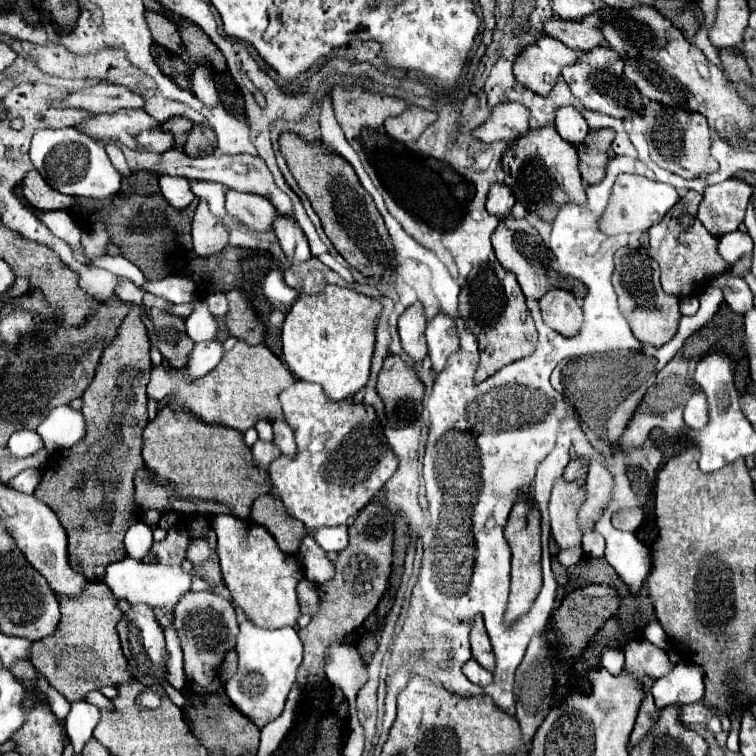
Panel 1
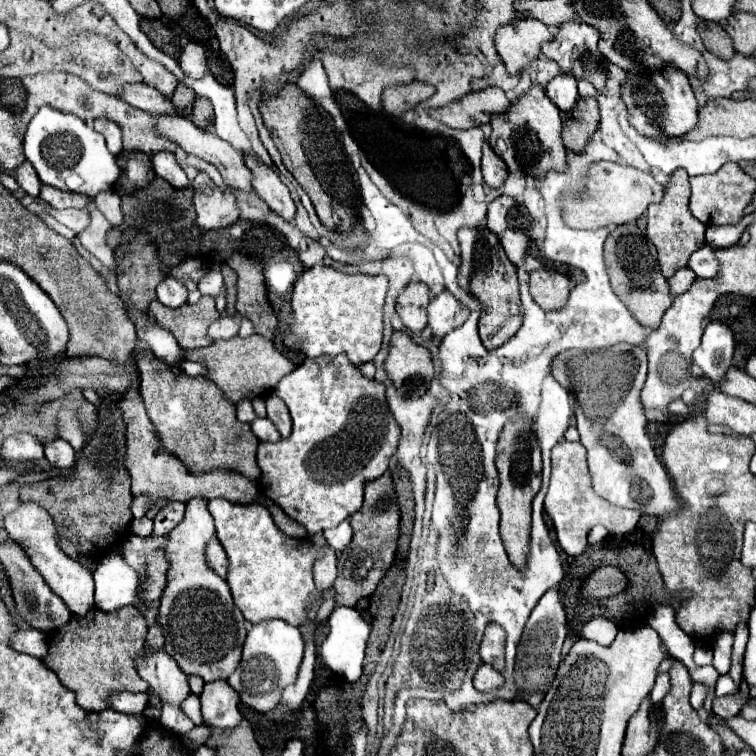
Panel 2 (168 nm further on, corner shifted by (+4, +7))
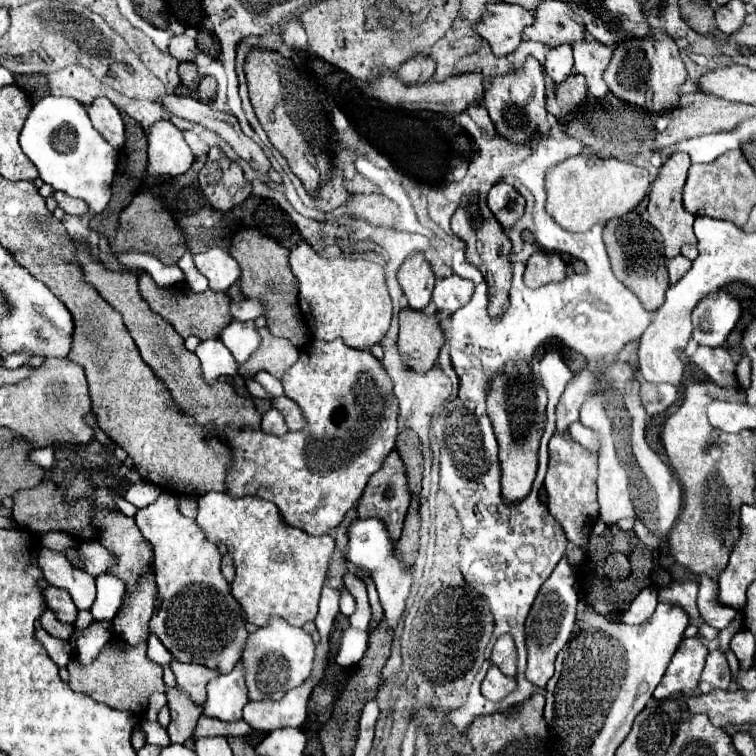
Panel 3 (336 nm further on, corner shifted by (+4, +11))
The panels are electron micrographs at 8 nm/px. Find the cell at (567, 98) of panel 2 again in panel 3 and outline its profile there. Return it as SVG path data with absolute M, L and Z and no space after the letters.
M560 44L560 46L548 48L544 70L552 76L554 82L566 80L572 74L572 68L574 68L574 60L572 60L572 46L570 44Z

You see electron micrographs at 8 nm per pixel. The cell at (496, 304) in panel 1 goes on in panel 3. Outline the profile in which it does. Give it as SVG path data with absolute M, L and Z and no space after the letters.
M466 192L458 210L452 216L452 232L466 242L466 256L486 278L488 282L488 298L490 298L490 316L498 316L506 310L508 304L508 290L512 282L512 268L510 268L510 238L506 236L500 222L490 212L486 200L482 200L474 192Z

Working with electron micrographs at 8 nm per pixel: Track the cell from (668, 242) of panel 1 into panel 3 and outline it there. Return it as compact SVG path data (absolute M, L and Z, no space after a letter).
M676 152L676 154L668 156L668 160L660 166L660 174L656 176L656 180L650 186L650 200L648 200L650 218L648 220L662 234L668 258L678 256L682 244L696 244L696 236L692 232L694 216L682 206L682 188L684 188L688 168L690 168L690 156L684 152Z

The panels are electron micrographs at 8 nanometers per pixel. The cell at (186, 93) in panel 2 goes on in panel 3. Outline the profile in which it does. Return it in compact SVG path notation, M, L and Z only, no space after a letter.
M182 62L178 72L180 72L180 78L182 78L182 84L188 90L196 90L196 86L200 84L200 74L198 74L196 64L194 62Z

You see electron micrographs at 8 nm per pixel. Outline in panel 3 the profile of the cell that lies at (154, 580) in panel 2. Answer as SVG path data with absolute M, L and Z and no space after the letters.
M148 574L140 580L136 590L130 594L130 598L124 602L122 610L114 618L116 636L132 646L146 642L150 634L148 622L154 612L154 600L156 600L156 582L154 574Z

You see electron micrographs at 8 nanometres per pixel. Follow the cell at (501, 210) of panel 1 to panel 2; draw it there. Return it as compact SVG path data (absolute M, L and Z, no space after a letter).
M486 142L484 144L484 156L482 156L482 176L484 176L484 182L490 186L490 188L500 188L508 176L508 168L504 164L504 160L500 160L490 144Z

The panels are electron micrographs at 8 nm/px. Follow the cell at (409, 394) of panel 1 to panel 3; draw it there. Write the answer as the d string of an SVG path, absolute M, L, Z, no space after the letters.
M400 310L400 338L398 350L410 368L416 372L428 372L438 360L438 352L444 346L444 332L436 316L426 316L422 310Z

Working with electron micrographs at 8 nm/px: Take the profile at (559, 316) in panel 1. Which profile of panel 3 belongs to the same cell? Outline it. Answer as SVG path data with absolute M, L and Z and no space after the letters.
M536 250L526 264L524 284L528 288L538 288L550 282L562 282L566 278L566 264L556 252Z

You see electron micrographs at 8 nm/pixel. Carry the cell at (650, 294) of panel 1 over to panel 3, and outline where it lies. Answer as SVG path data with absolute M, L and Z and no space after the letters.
M638 214L628 218L612 218L604 226L604 244L616 278L640 298L646 310L658 310L660 304L664 304L664 292L668 288L668 270L660 232Z

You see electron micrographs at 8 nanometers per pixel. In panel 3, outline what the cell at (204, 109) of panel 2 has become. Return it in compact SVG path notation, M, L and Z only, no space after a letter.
M204 76L198 84L198 98L206 104L210 104L214 98L216 98L216 92L218 92L218 86L216 86L216 80L212 76Z

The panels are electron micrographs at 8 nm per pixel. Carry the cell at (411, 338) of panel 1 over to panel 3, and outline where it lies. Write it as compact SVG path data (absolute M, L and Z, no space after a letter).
M422 252L410 254L398 270L398 282L408 298L410 308L422 310L432 298L434 272Z

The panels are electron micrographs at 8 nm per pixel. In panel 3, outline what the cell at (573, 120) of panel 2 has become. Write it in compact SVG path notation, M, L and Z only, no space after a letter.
M572 74L568 80L556 84L548 80L546 84L546 108L556 118L564 120L568 112L574 112L586 98L586 80L582 74Z

